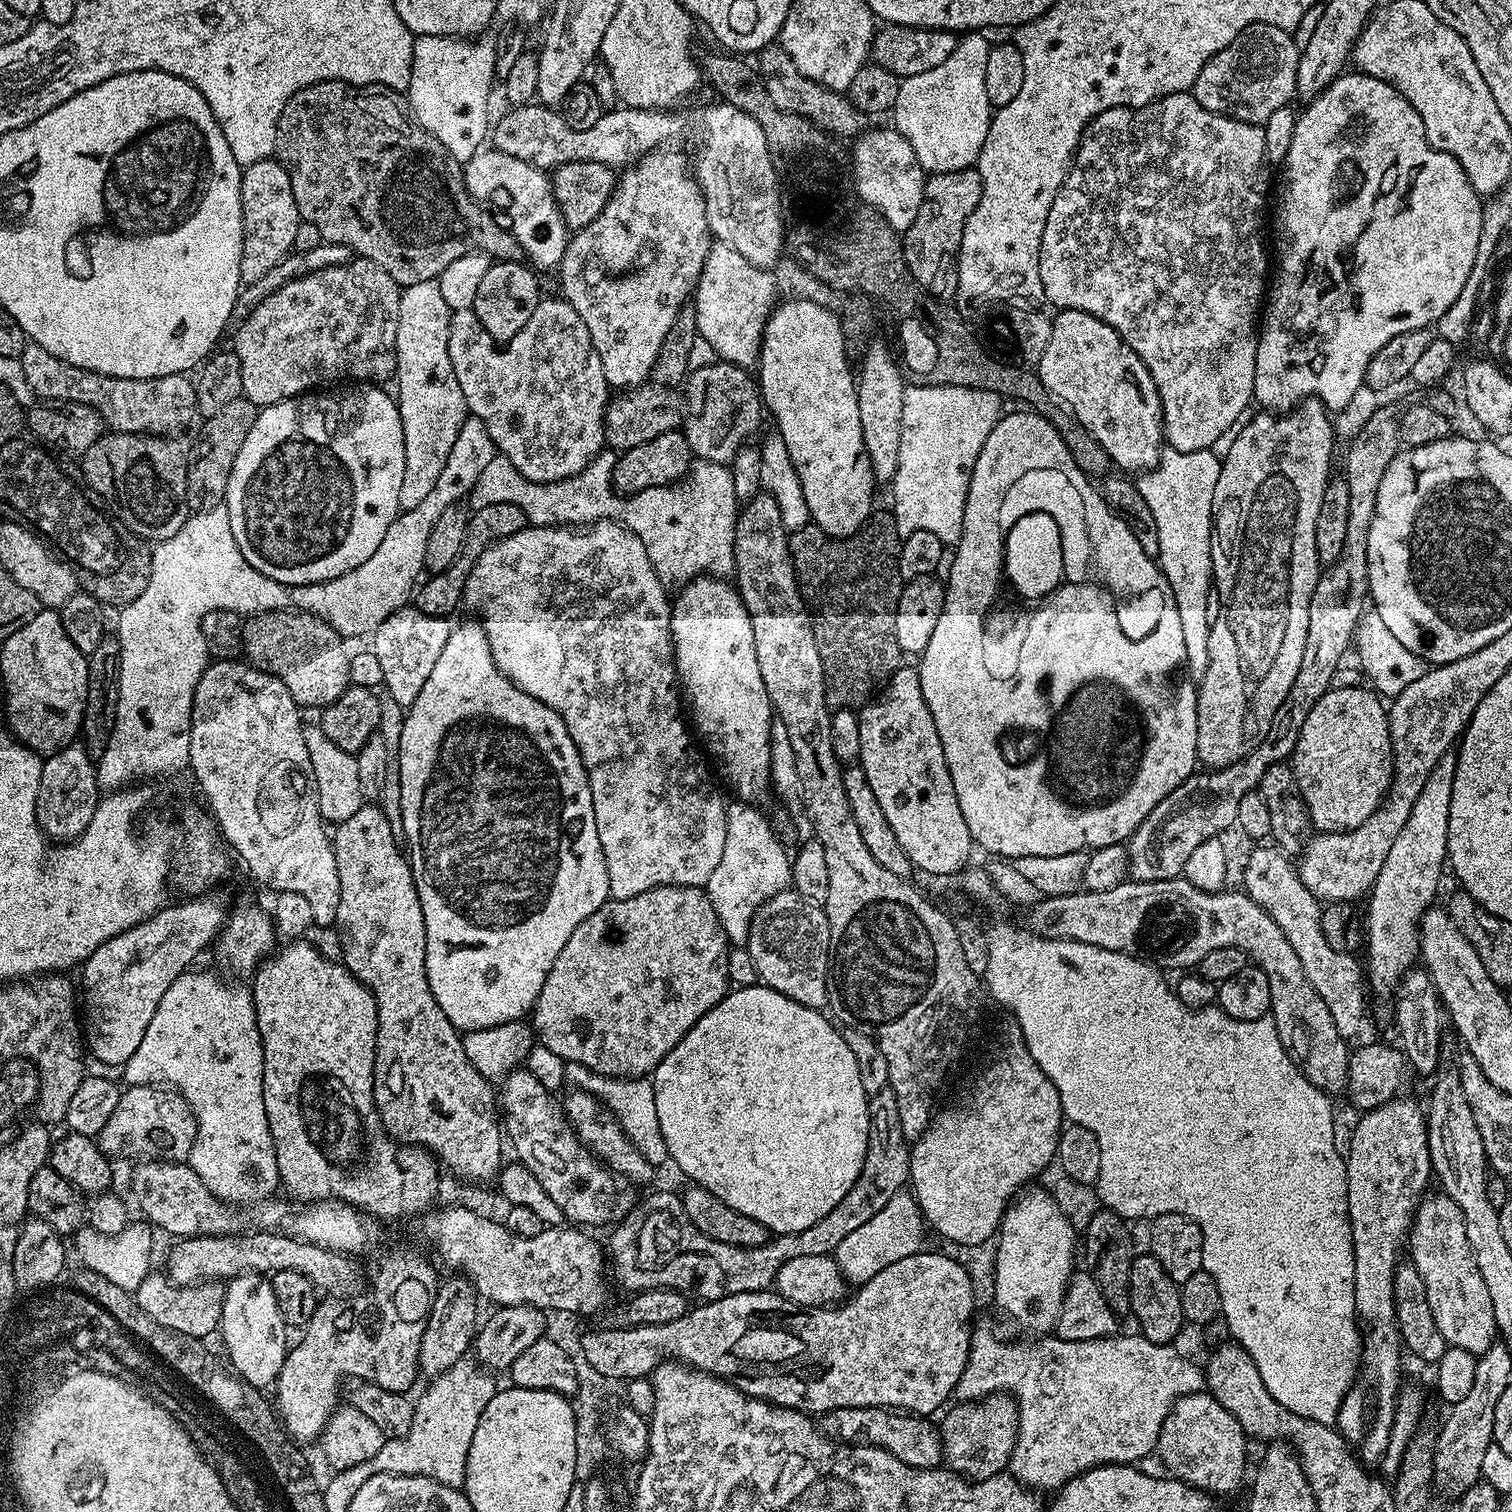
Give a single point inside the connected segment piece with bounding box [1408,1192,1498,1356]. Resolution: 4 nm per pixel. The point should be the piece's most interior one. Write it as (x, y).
(1461, 1303)

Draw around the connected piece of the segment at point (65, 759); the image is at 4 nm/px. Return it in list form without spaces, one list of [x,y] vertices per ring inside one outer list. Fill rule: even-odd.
[[[76,742],[51,753],[41,763],[36,817],[49,841],[78,840],[90,826],[90,818],[94,818],[94,810],[102,799],[102,789],[96,782],[96,769],[88,749]]]

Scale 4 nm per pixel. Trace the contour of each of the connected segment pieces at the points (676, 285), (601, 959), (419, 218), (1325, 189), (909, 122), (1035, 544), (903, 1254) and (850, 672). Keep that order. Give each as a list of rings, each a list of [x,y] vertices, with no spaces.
[[[651,152],[621,173],[617,179],[616,188],[611,194],[610,202],[603,208],[602,214],[588,226],[577,228],[571,233],[564,256],[558,265],[560,284],[564,287],[563,299],[567,300],[570,306],[574,306],[574,310],[578,310],[582,322],[586,322],[586,330],[590,330],[594,350],[598,350],[598,358],[602,358],[602,370],[606,374],[608,387],[612,390],[637,389],[651,377],[652,367],[658,358],[658,346],[662,346],[662,338],[666,338],[670,326],[674,326],[674,318],[678,318],[681,308],[689,303],[690,297],[695,293],[696,283],[700,281],[708,252],[714,247],[714,237],[712,231],[709,230],[705,202],[699,184],[695,177],[689,171],[687,173],[674,157],[662,153]]]
[[[667,884],[666,886],[658,886],[654,890],[646,890],[642,894],[634,894],[634,898],[626,898],[625,900],[609,899],[607,904],[604,904],[598,910],[594,910],[594,914],[590,914],[590,918],[586,918],[586,922],[582,922],[574,930],[574,934],[570,934],[570,938],[566,942],[566,946],[562,946],[562,954],[558,954],[558,958],[554,962],[554,966],[548,972],[546,982],[542,986],[542,994],[538,994],[536,1004],[532,1007],[530,1013],[530,1025],[535,1032],[535,1039],[541,1045],[548,1047],[558,1054],[558,1057],[565,1062],[573,1064],[581,1064],[590,1070],[594,1070],[603,1076],[622,1076],[625,1078],[644,1078],[649,1074],[655,1073],[657,1066],[662,1062],[662,1058],[666,1054],[670,1054],[670,1050],[674,1050],[674,1046],[678,1046],[678,1042],[682,1042],[684,1035],[693,1028],[693,1026],[705,1016],[714,1006],[718,1006],[718,1002],[722,1002],[722,998],[728,995],[730,991],[730,981],[728,979],[728,950],[730,941],[724,935],[724,930],[719,918],[716,917],[715,910],[712,909],[712,904],[708,900],[708,893],[703,887],[684,888],[681,884]]]
[[[323,80],[298,90],[298,94],[291,96],[286,106],[282,106],[282,114],[278,118],[274,156],[290,174],[290,186],[294,190],[294,202],[298,206],[301,221],[318,226],[324,242],[345,244],[347,248],[352,249],[353,253],[374,262],[382,270],[386,270],[386,274],[390,274],[390,278],[394,278],[394,282],[401,286],[421,286],[420,284],[426,283],[427,280],[435,281],[442,274],[442,270],[450,266],[450,262],[471,252],[482,252],[485,256],[495,258],[500,262],[515,261],[519,257],[516,256],[520,252],[519,242],[484,209],[487,207],[481,206],[469,196],[464,188],[464,169],[461,161],[452,157],[446,150],[446,146],[438,142],[438,138],[434,138],[424,128],[417,126],[407,115],[404,117],[396,109],[391,95],[375,96],[372,92],[375,91],[357,90],[353,85],[341,80]]]
[[[1352,70],[1352,73],[1350,72],[1341,74],[1330,87],[1322,90],[1322,94],[1318,94],[1318,98],[1307,101],[1305,108],[1308,109],[1304,113],[1301,111],[1297,115],[1293,142],[1290,143],[1289,153],[1286,154],[1286,158],[1282,163],[1285,169],[1288,168],[1288,181],[1284,184],[1284,228],[1288,231],[1288,245],[1284,248],[1284,257],[1277,264],[1275,261],[1274,275],[1270,280],[1270,291],[1267,293],[1266,303],[1262,308],[1262,327],[1259,329],[1256,338],[1256,373],[1254,374],[1254,390],[1252,391],[1255,403],[1257,405],[1260,403],[1259,407],[1261,409],[1273,414],[1291,412],[1305,398],[1315,398],[1329,410],[1346,407],[1355,398],[1356,391],[1360,387],[1362,389],[1365,387],[1370,362],[1378,354],[1378,350],[1382,350],[1382,346],[1386,346],[1386,342],[1398,338],[1398,334],[1406,334],[1419,328],[1435,325],[1436,320],[1442,318],[1442,314],[1446,314],[1446,310],[1450,310],[1450,306],[1454,306],[1454,298],[1458,298],[1458,294],[1462,294],[1462,286],[1466,286],[1466,278],[1470,278],[1470,270],[1474,270],[1474,258],[1478,254],[1480,231],[1484,225],[1486,212],[1485,209],[1480,209],[1482,197],[1474,190],[1474,186],[1470,186],[1470,182],[1466,178],[1466,174],[1462,170],[1460,163],[1449,152],[1441,152],[1440,149],[1434,148],[1429,144],[1424,133],[1424,127],[1422,126],[1422,118],[1418,118],[1418,110],[1414,110],[1414,106],[1410,106],[1410,102],[1397,88],[1373,76],[1365,76],[1359,70]]]
[[[980,30],[967,33],[957,43],[954,54],[946,58],[946,62],[934,66],[934,70],[925,70],[923,74],[906,76],[899,81],[900,89],[890,116],[896,119],[896,131],[904,135],[906,142],[910,142],[914,158],[918,158],[925,173],[960,172],[964,168],[973,167],[980,159],[994,111],[990,98],[986,98],[986,58],[990,58],[992,44],[984,36],[987,35]]]
[[[1028,510],[1022,518],[1004,534],[1004,546],[1000,546],[1000,564],[998,576],[1006,576],[1008,584],[1016,590],[1022,590],[1030,596],[1042,594],[1054,586],[1060,574],[1064,554],[1064,540],[1058,534],[1054,522],[1040,512]]]
[[[901,1190],[870,1222],[858,1226],[854,1234],[842,1238],[842,1242],[837,1246],[834,1259],[840,1267],[840,1275],[844,1277],[849,1285],[859,1286],[865,1284],[878,1270],[886,1270],[890,1262],[898,1262],[898,1258],[906,1258],[910,1254],[921,1251],[924,1240],[924,1230],[926,1231],[926,1221],[916,1197],[908,1190]]]
[[[886,518],[877,528],[874,524],[866,523],[854,535],[837,538],[828,536],[819,526],[809,522],[788,537],[788,552],[792,556],[792,568],[796,571],[796,586],[800,590],[801,601],[812,625],[814,642],[822,658],[824,697],[832,710],[863,708],[902,664],[902,653],[894,634],[898,598],[906,583],[898,570],[902,539],[891,519]]]

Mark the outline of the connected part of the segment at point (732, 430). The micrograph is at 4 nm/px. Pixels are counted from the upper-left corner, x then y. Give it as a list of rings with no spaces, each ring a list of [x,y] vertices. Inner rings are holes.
[[[721,360],[689,373],[682,390],[686,398],[682,431],[697,459],[729,463],[757,432],[764,419],[764,407],[757,381],[748,376],[751,375],[746,374],[745,369]]]

